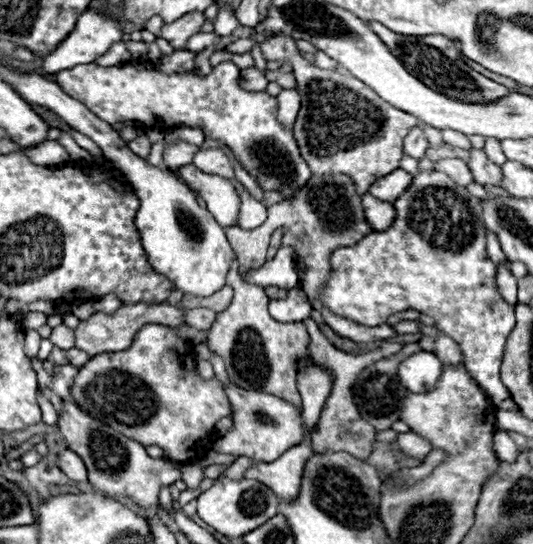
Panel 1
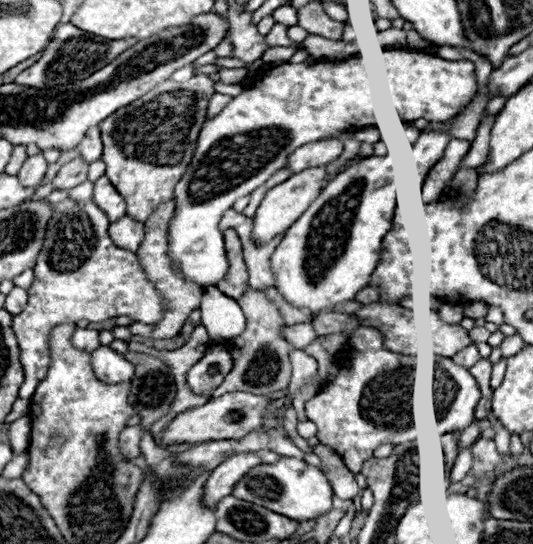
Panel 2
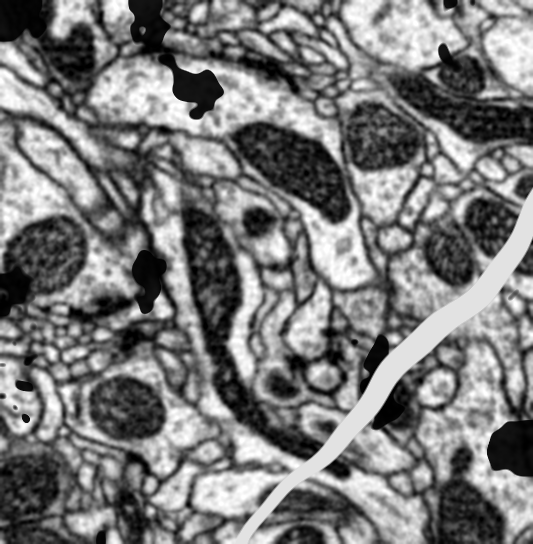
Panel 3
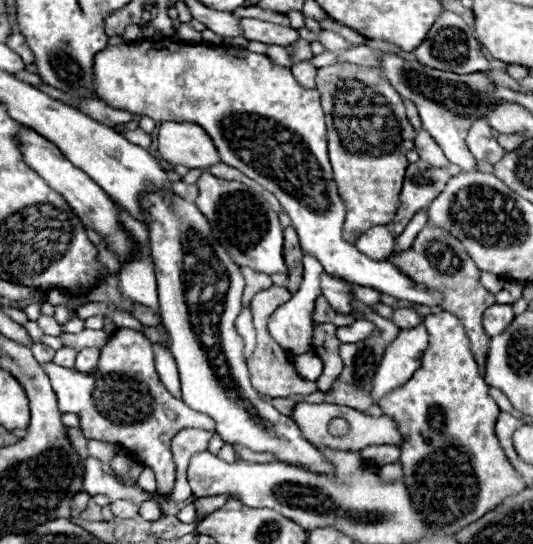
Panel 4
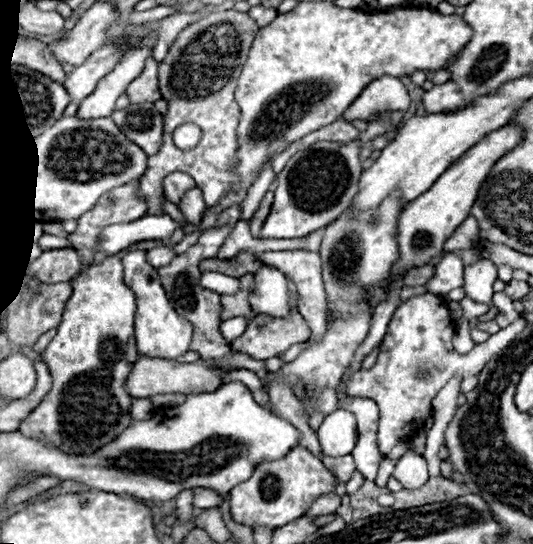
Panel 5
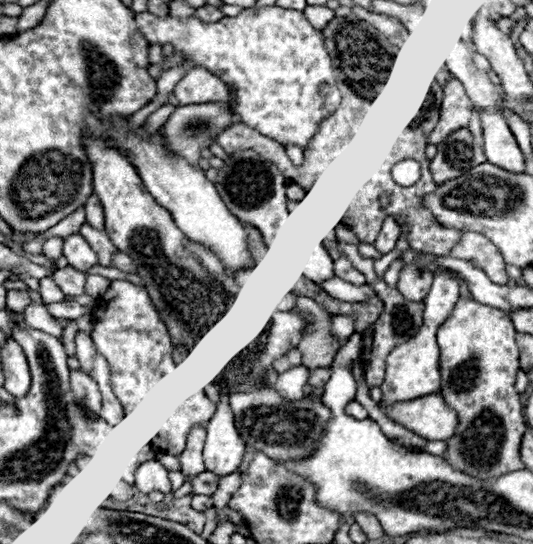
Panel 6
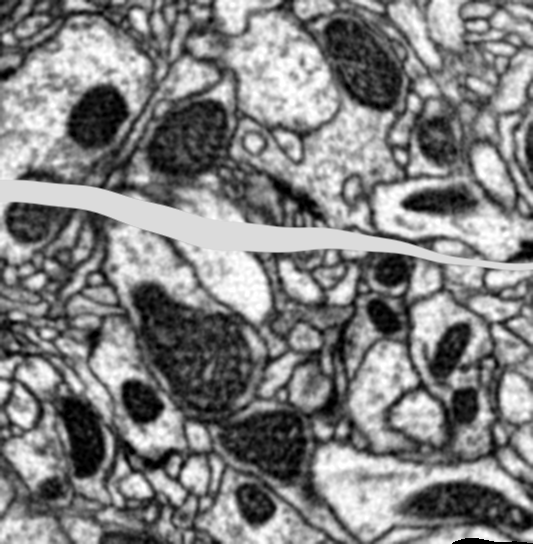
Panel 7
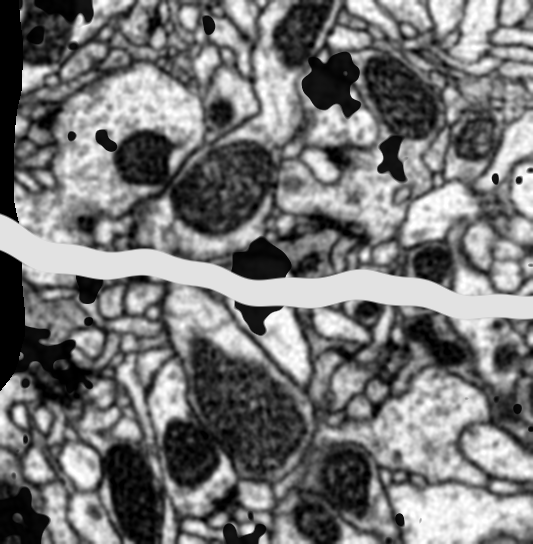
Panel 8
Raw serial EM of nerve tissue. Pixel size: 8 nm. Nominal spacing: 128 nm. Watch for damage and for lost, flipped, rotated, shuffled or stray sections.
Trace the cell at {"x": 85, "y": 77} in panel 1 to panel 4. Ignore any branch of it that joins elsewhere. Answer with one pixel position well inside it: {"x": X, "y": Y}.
{"x": 270, "y": 129}

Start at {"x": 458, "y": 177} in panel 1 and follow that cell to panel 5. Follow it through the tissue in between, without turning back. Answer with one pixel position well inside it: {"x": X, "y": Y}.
{"x": 143, "y": 90}

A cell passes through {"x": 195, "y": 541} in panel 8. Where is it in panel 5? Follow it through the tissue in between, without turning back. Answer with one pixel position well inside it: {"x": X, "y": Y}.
{"x": 409, "y": 472}

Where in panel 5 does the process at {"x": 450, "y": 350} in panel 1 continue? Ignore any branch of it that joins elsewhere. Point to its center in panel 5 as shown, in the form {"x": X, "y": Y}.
{"x": 156, "y": 259}

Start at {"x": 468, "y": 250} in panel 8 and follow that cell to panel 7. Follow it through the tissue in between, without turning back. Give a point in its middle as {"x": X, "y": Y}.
{"x": 426, "y": 282}

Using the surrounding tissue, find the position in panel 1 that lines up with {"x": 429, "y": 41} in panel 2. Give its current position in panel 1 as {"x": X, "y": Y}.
{"x": 108, "y": 49}

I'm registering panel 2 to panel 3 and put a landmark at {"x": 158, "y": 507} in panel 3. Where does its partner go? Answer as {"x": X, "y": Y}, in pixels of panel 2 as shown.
{"x": 360, "y": 500}

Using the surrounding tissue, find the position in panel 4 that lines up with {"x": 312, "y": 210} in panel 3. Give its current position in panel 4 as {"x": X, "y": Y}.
{"x": 296, "y": 209}

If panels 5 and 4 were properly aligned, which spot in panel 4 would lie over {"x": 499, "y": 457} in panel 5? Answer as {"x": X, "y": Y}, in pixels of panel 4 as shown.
{"x": 42, "y": 482}

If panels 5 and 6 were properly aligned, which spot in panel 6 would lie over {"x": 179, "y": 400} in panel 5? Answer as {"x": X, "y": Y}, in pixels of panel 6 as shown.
{"x": 387, "y": 435}

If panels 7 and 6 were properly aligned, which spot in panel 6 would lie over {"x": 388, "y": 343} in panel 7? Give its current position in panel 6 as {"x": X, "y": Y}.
{"x": 413, "y": 345}

